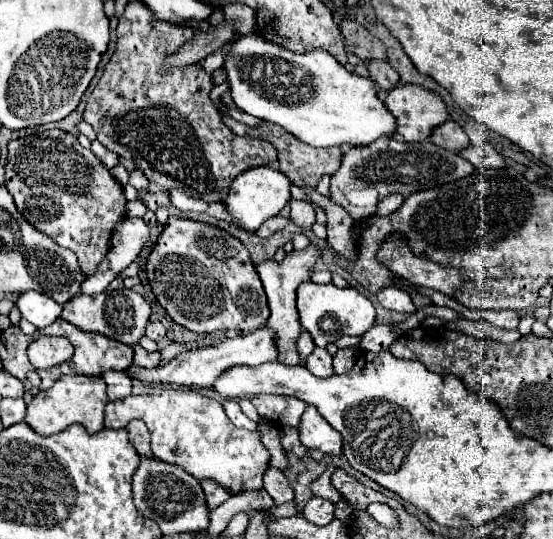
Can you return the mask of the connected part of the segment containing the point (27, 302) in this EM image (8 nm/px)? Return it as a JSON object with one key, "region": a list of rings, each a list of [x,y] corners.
{"region":[[[28,290],[26,294],[20,294],[16,306],[22,312],[22,318],[32,322],[38,330],[50,326],[62,312],[62,306],[58,302],[36,290]]]}

